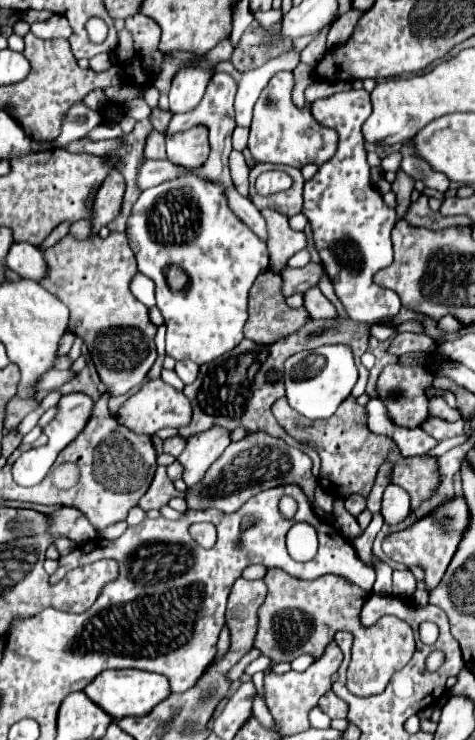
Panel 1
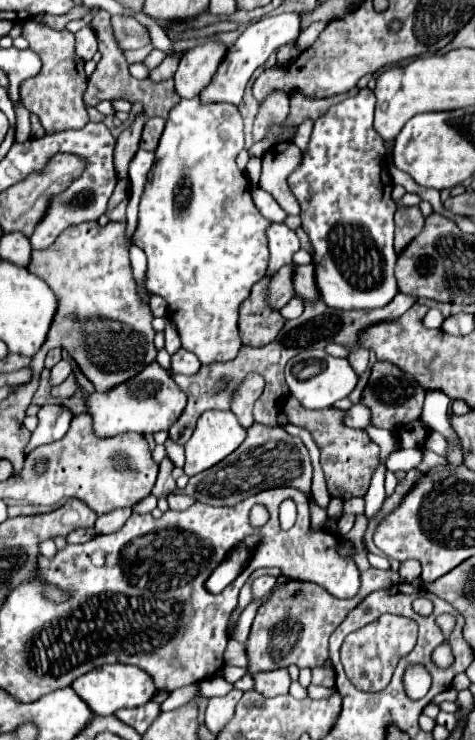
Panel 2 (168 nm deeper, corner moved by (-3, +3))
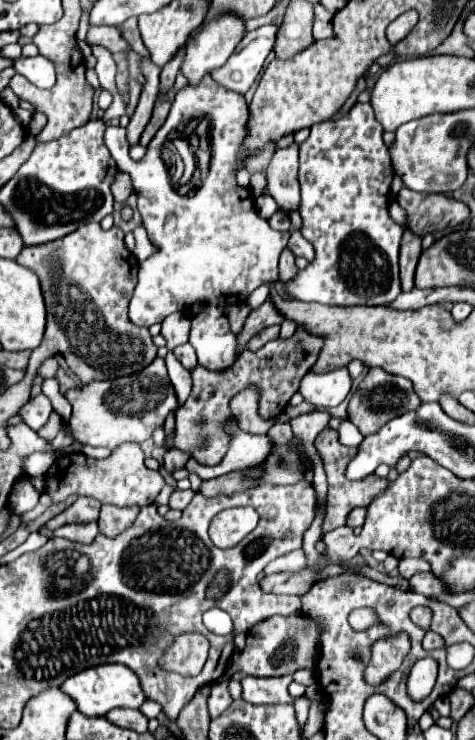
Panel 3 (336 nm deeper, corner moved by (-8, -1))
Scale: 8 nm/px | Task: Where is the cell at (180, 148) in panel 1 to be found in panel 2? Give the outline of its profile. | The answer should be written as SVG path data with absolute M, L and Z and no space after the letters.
M199 96L197 98L181 98L169 112L167 122L165 122L165 130L161 134L161 140L155 148L155 164L151 168L151 172L147 174L147 182L141 194L141 202L139 202L139 226L137 232L133 236L133 244L137 244L139 248L143 248L143 252L147 254L147 272L145 272L145 280L143 280L143 290L137 291L141 302L146 303L147 294L155 294L161 296L167 306L169 306L169 318L177 324L179 330L179 338L185 350L195 352L201 364L213 364L213 362L229 362L237 356L241 344L239 338L239 330L237 330L237 310L239 304L249 296L249 290L255 282L259 282L265 276L267 270L267 262L269 262L269 248L267 248L267 234L265 230L271 226L271 222L267 218L263 218L259 214L259 210L255 208L253 200L251 200L251 184L245 178L245 174L237 168L235 158L237 154L243 150L243 118L237 106L233 104L201 104Z

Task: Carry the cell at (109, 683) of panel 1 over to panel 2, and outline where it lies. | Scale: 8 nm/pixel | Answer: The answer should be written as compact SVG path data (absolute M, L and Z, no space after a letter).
M103 664L103 666L97 666L97 670L91 670L83 676L79 676L79 678L75 678L75 682L71 682L71 686L79 694L79 698L91 708L91 712L97 714L97 716L111 716L119 708L143 706L157 692L151 676L143 670L139 670L137 666L129 666L129 664Z

